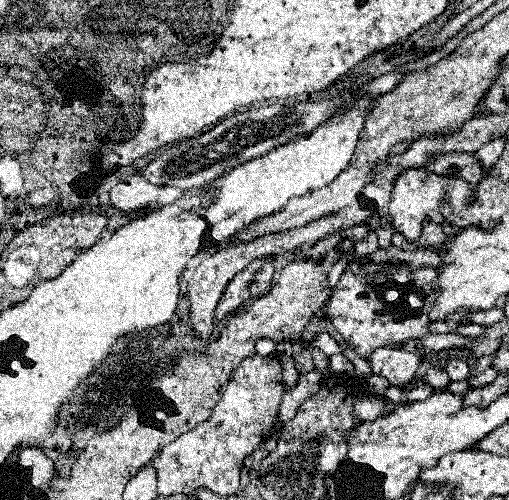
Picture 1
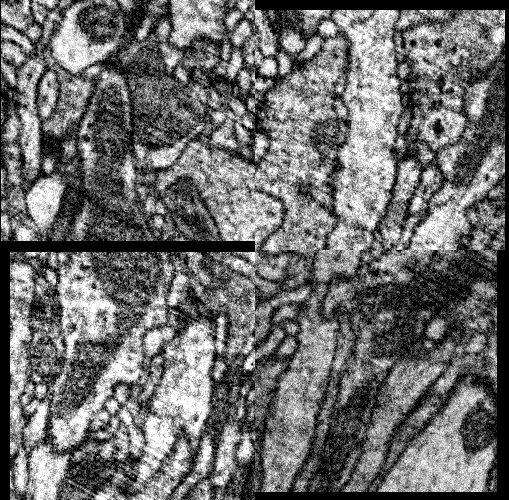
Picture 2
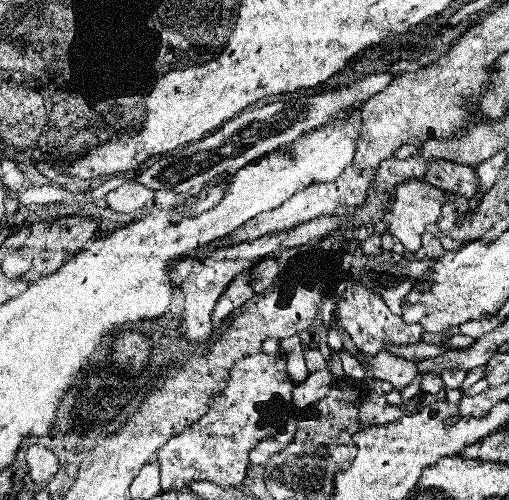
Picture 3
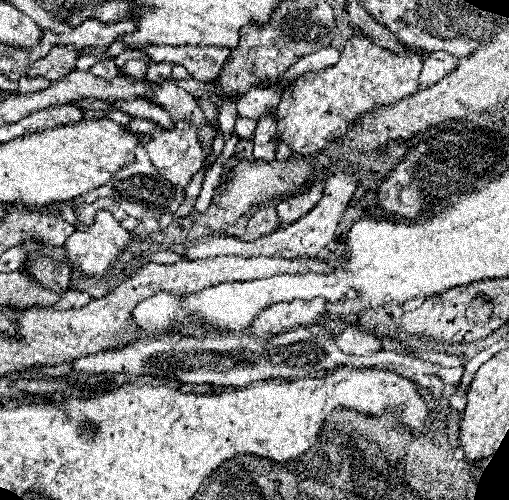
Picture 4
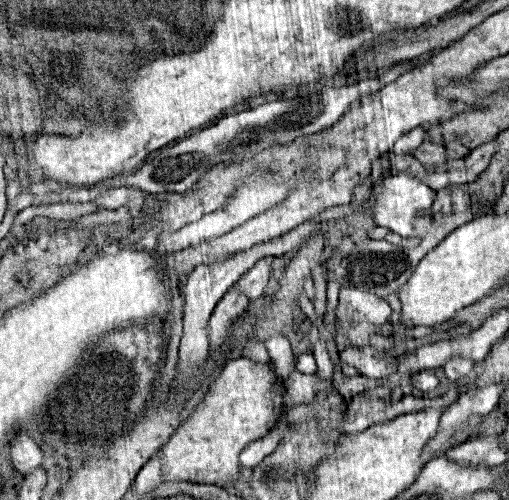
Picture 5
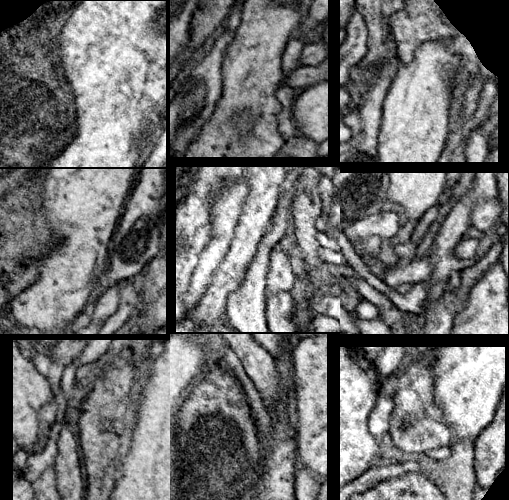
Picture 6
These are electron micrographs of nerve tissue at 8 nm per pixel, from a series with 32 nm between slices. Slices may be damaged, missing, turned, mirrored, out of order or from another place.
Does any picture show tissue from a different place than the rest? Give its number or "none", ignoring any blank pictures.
2

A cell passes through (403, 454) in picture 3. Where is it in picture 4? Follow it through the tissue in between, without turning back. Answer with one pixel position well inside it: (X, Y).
(209, 7)

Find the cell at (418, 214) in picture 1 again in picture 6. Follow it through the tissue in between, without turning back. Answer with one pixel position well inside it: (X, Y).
(318, 109)

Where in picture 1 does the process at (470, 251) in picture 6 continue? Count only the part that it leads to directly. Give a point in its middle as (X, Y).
(439, 381)

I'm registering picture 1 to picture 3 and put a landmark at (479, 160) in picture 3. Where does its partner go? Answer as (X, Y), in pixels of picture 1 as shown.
(475, 146)

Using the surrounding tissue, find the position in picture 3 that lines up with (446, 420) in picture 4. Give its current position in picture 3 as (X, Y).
(19, 157)

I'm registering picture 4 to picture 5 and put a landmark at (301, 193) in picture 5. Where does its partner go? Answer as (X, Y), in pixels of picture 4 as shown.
(192, 288)

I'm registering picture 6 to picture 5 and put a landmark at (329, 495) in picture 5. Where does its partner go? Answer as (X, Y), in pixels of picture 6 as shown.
(464, 403)

